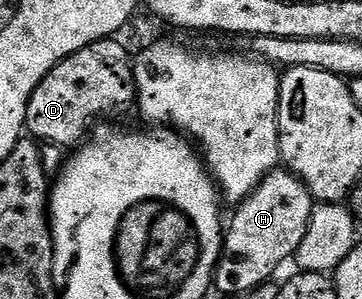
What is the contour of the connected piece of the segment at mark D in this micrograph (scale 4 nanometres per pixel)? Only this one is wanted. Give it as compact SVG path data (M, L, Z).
M120 39L95 41L82 47L74 55L62 59L62 63L53 67L46 79L42 79L38 87L34 87L34 95L30 95L30 103L26 107L25 130L40 143L49 141L52 145L79 146L93 132L97 124L95 121L100 116L116 117L119 113L126 112L131 105L133 108L137 104L136 81L132 77L133 64L133 58L130 53L128 57L128 49Z

